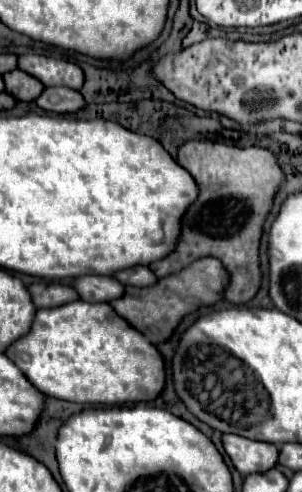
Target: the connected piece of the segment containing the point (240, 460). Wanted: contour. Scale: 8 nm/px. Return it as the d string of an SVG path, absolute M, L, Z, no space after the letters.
M227 433L221 437L221 441L233 467L243 475L267 471L275 467L277 463L279 449L273 443L253 441L253 439L245 439L239 435L227 435Z

